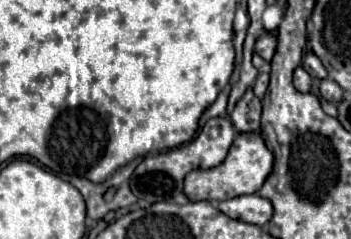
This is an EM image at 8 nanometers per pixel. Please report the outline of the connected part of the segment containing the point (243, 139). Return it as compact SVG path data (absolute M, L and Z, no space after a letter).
M239 133L233 139L229 155L225 161L213 169L197 169L185 177L185 193L189 201L225 201L239 195L257 193L271 173L273 167L273 153L267 149L263 137L259 133Z

